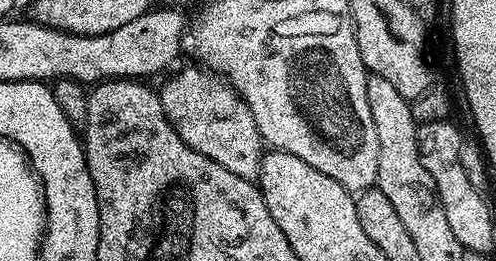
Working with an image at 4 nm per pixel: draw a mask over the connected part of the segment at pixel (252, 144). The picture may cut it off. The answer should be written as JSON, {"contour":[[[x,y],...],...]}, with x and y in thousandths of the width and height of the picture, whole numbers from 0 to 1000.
{"contour":[[[405,249],[383,253],[391,257],[355,276],[323,333],[319,368],[331,448],[347,494],[355,494],[371,556],[395,571],[395,586],[411,586],[411,602],[435,617],[435,632],[452,632],[452,648],[476,663],[476,678],[518,690],[528,644],[532,552],[500,402],[448,291]]]}

